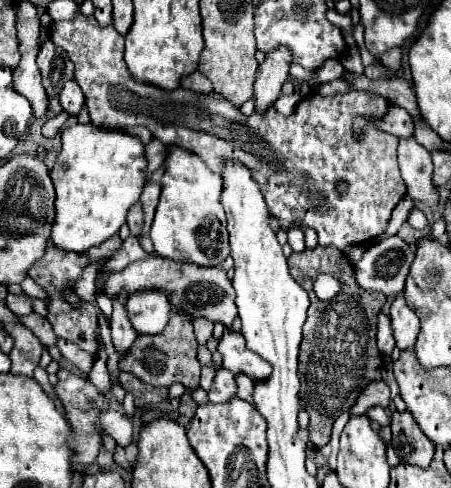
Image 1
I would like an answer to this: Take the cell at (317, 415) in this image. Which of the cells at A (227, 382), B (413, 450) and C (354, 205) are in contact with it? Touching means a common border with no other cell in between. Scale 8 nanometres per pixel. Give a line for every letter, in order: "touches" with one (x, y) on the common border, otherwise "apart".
A: apart
B: apart
C: touches (332, 246)

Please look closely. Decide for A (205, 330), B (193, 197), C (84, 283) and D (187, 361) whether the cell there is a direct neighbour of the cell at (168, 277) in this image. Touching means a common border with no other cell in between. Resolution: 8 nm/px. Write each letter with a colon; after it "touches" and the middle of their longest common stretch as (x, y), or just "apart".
A: touches (203, 319)
B: touches (187, 263)
C: touches (95, 282)
D: touches (182, 314)

